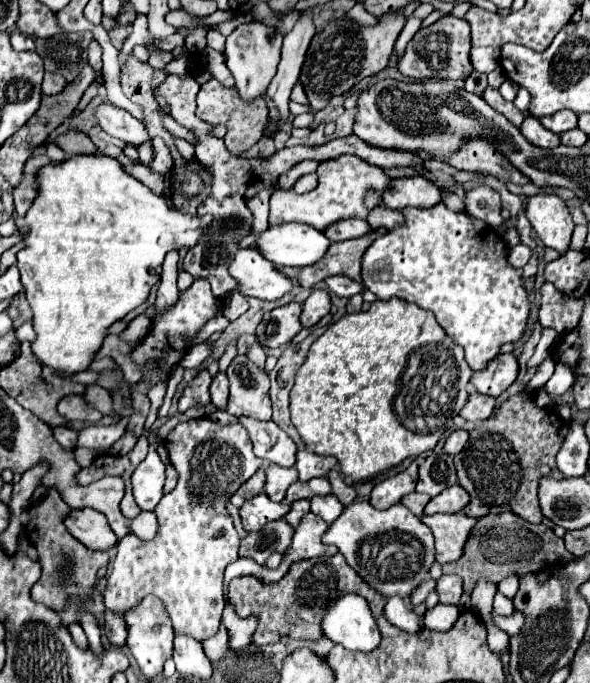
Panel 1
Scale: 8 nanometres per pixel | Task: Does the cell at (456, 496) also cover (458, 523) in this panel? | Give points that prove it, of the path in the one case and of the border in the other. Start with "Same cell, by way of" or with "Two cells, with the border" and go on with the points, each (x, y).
Two cells, with the border (424, 514), (432, 516), (442, 513), (452, 514), (463, 511)

